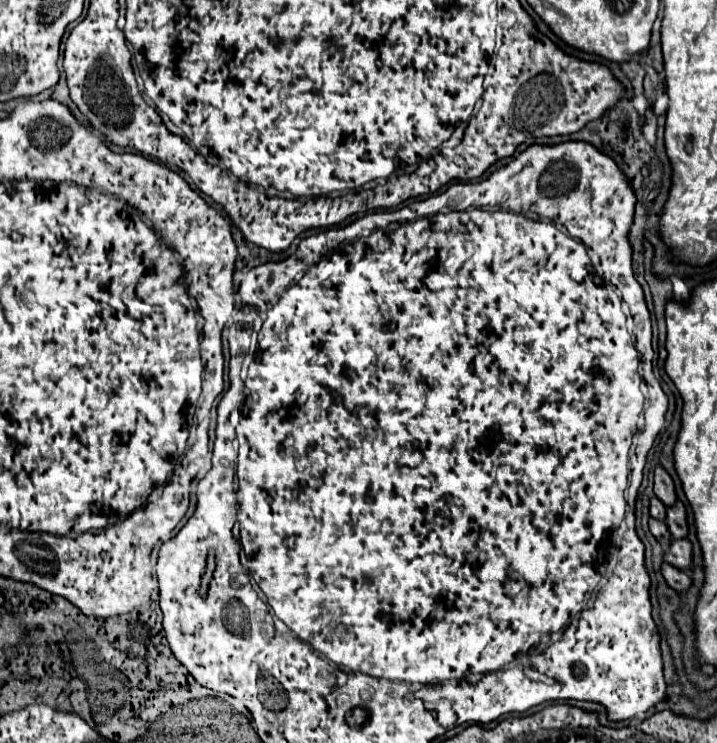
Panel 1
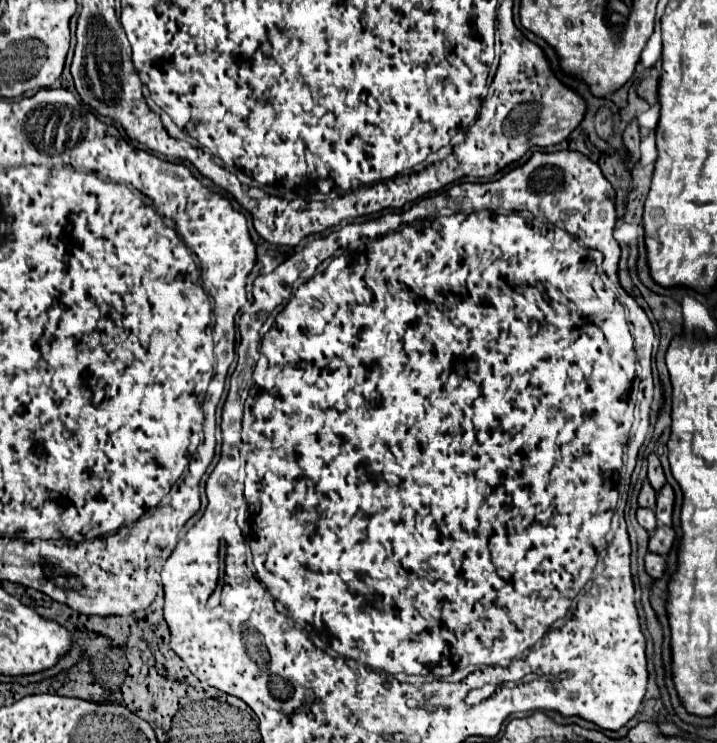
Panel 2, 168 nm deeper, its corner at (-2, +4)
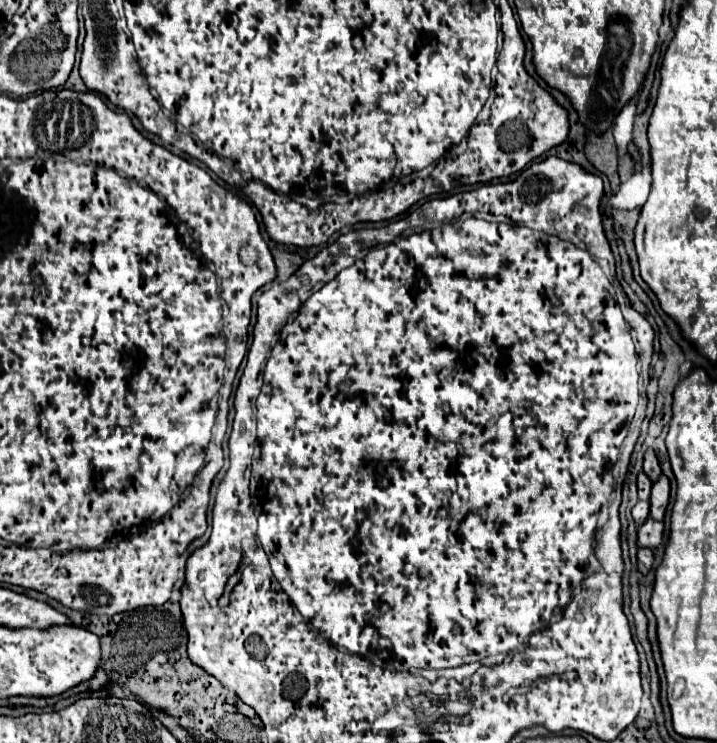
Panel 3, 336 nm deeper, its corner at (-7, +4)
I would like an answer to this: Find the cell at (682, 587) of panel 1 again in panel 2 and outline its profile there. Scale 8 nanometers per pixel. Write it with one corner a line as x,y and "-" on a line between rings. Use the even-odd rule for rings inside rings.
648,552
644,556
644,568
646,568
646,574
652,576
652,578
660,578
664,574
664,558
658,556
658,554
652,554

